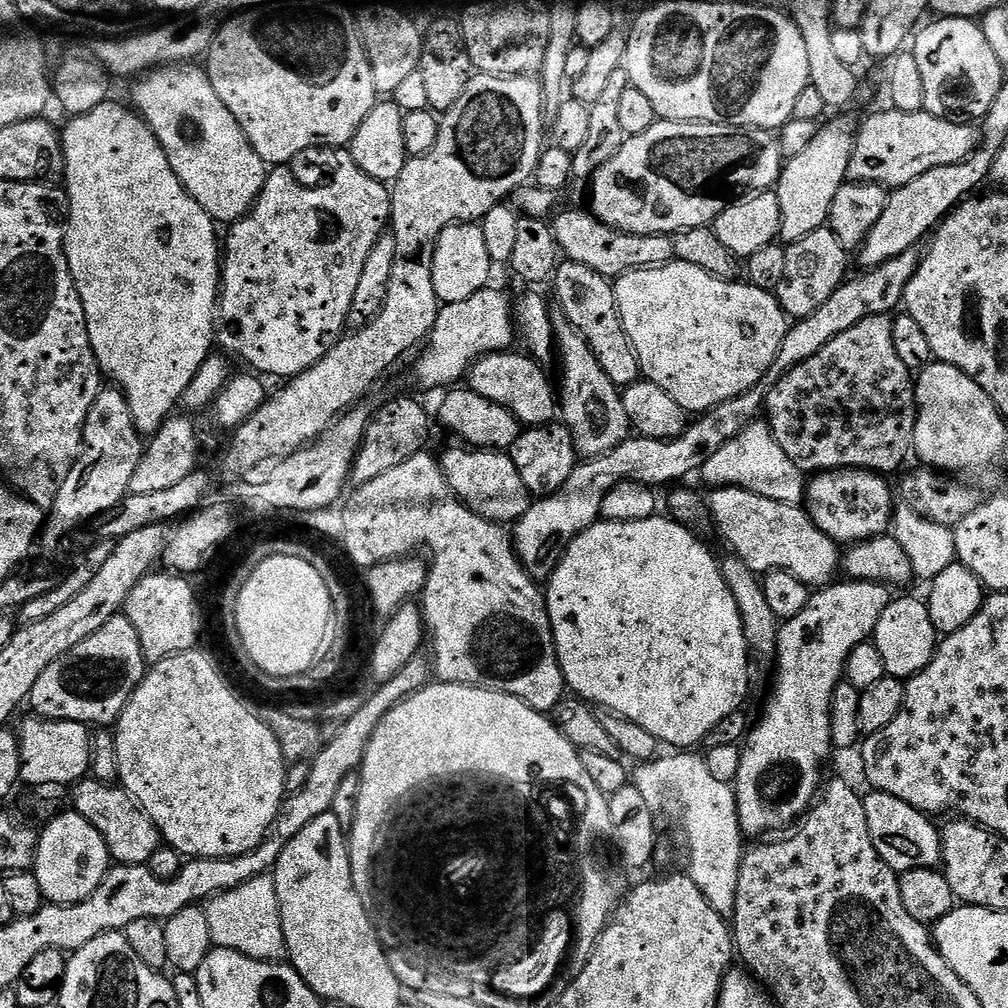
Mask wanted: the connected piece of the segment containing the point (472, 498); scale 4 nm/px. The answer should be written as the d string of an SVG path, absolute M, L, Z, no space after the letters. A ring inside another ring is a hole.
M467 447L448 448L442 455L444 477L461 504L474 514L492 520L495 524L511 525L526 514L530 493L518 466L514 466L511 455L504 450L469 450Z

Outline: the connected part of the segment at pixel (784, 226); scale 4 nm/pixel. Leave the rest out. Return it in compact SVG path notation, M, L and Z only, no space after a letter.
M828 124L819 129L810 146L802 154L787 157L774 195L780 202L780 234L784 242L801 240L806 234L825 227L828 223L830 206L834 206L834 194L849 179L848 167L853 158L853 129L840 124Z

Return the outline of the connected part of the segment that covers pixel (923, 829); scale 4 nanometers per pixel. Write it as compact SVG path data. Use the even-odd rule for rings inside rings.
M869 791L863 797L870 838L878 854L897 874L915 868L933 867L942 856L942 836L929 817L914 806L885 792Z

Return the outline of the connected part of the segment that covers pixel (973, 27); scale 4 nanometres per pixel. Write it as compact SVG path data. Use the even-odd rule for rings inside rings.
M946 16L933 21L933 24L925 23L914 36L914 55L918 62L918 71L922 74L922 86L926 89L924 111L931 116L945 118L987 116L990 106L994 106L994 98L998 98L998 90L1002 90L1006 82L1006 70L998 62L994 50L990 50L990 42L986 42L983 27L975 19L966 16Z

